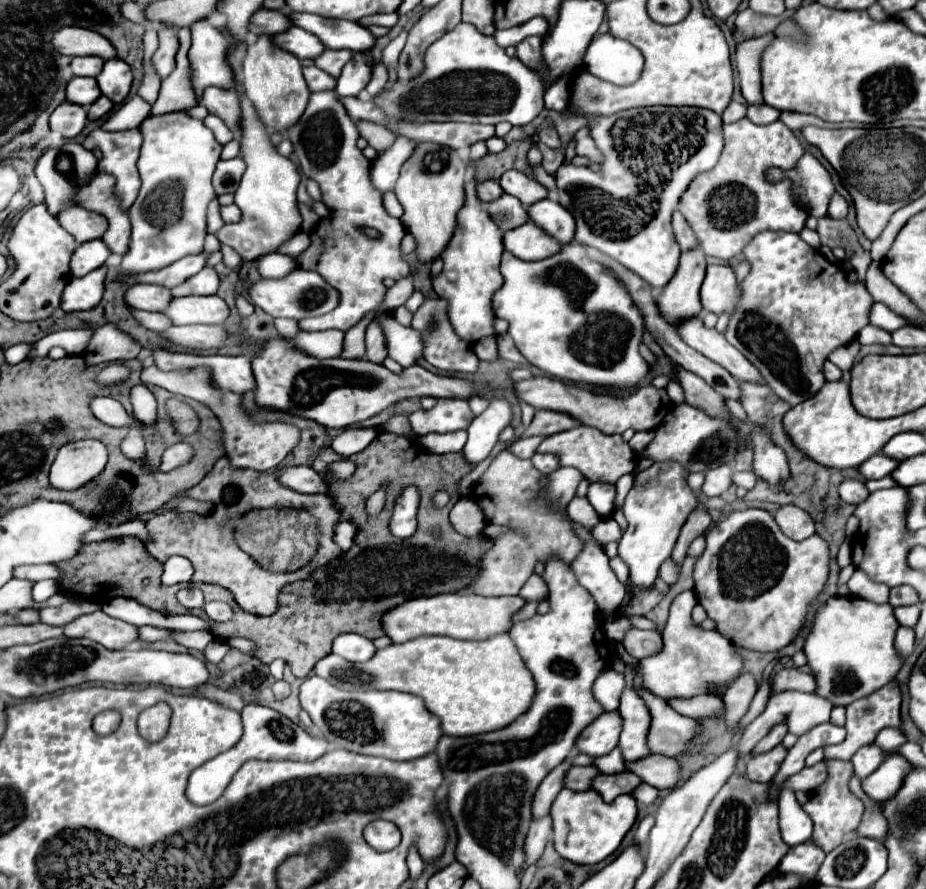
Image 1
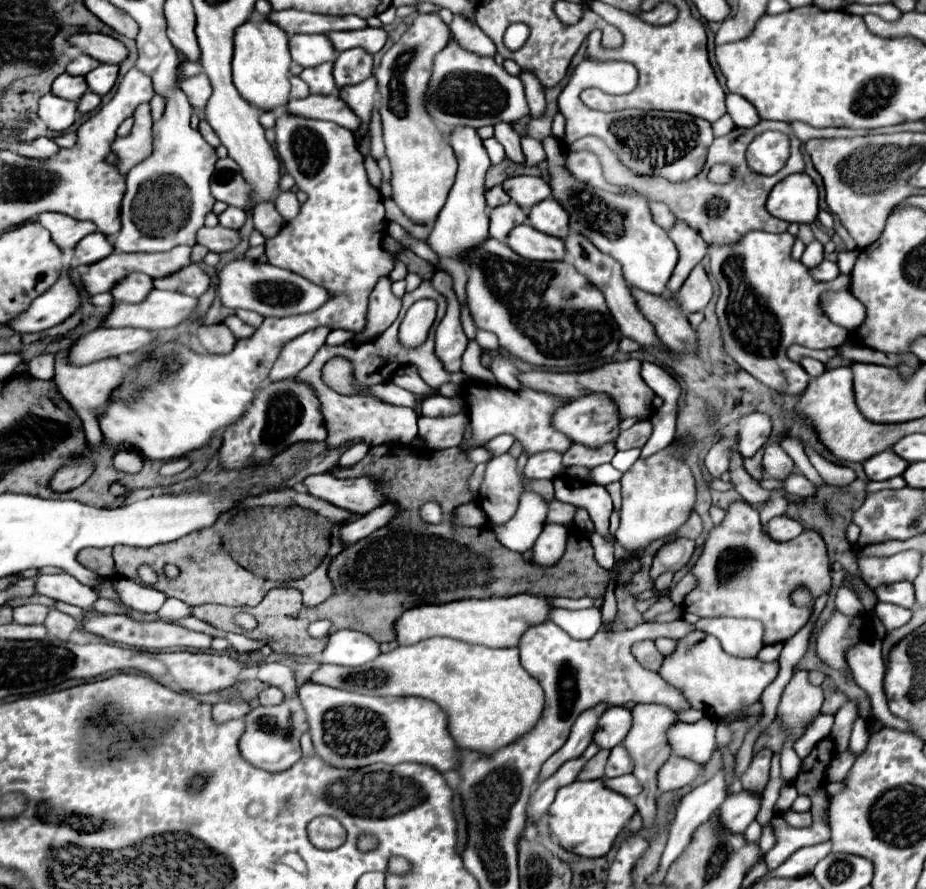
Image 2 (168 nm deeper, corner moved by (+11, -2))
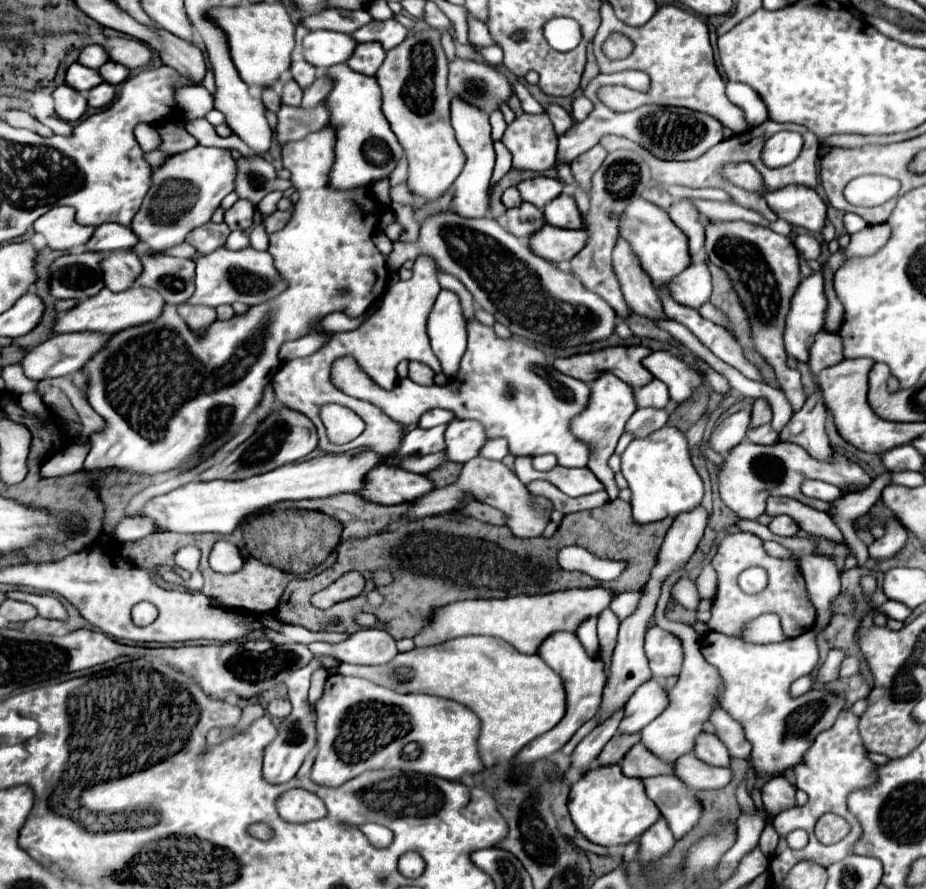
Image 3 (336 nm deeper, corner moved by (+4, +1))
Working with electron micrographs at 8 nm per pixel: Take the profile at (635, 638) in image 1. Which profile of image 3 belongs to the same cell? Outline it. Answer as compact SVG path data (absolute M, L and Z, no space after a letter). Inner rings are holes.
M658 625L650 627L646 631L644 651L650 663L650 671L656 679L680 675L684 655L682 655L682 645L674 635L660 629Z

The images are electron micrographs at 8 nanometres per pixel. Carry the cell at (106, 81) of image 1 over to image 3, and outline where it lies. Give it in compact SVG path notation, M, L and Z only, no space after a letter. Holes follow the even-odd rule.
M108 61L108 63L104 63L104 65L98 69L98 73L102 75L102 79L104 79L106 83L118 85L118 83L122 83L122 81L130 75L130 69L124 67L124 65L120 65L120 63Z

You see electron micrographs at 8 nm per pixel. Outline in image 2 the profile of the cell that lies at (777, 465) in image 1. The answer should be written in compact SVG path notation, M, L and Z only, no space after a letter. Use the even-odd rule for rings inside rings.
M751 412L739 418L739 442L737 450L749 458L761 450L771 436L771 418L761 412Z

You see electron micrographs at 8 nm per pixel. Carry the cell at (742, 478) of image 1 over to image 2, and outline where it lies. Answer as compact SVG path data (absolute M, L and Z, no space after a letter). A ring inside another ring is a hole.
M793 472L787 480L773 480L773 478L763 478L761 486L765 490L773 490L773 488L783 488L789 494L799 494L799 496L807 496L813 498L817 494L817 488L799 472Z

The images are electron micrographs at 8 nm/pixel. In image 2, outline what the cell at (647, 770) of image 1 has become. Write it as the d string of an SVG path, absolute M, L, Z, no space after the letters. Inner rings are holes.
M671 756L661 772L659 772L659 792L671 792L679 790L687 784L691 784L701 774L701 766L693 764L693 760L685 760L681 756Z

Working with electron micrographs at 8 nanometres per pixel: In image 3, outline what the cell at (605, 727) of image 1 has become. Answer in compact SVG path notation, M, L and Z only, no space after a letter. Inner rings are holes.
M650 679L636 693L628 699L624 705L624 717L618 725L620 733L638 733L642 727L646 727L650 721L656 719L668 705L666 691L660 681Z

